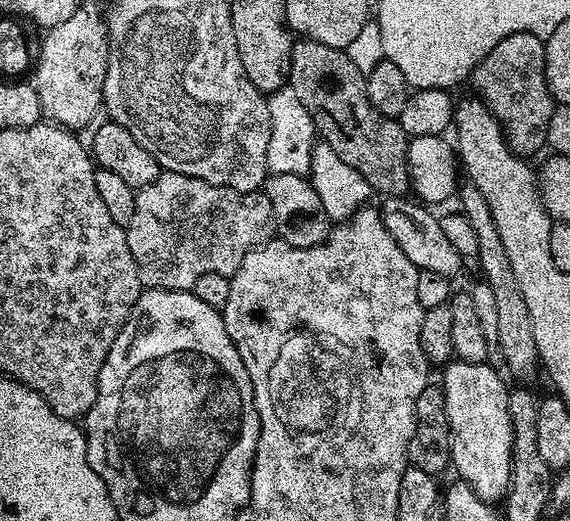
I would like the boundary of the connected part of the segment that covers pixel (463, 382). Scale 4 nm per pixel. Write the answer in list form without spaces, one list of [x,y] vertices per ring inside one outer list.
[[[454,360],[444,367],[445,407],[449,417],[451,445],[453,456],[452,469],[457,469],[456,477],[468,482],[469,487],[485,502],[497,504],[509,493],[509,477],[511,476],[511,456],[513,455],[513,425],[509,411],[510,387],[485,362],[463,362]]]

